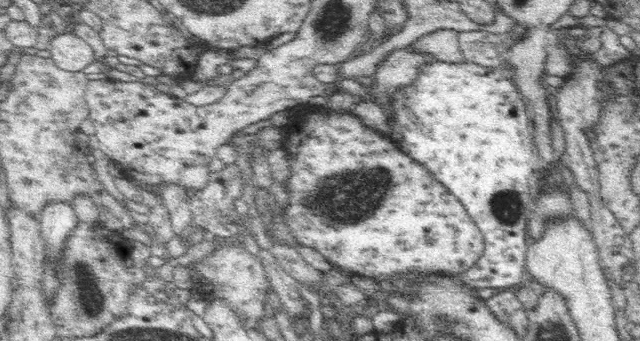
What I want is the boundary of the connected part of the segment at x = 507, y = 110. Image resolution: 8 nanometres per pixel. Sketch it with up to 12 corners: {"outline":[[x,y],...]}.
{"outline":[[434,60],[392,93],[395,142],[522,281],[533,121],[511,77]]}

